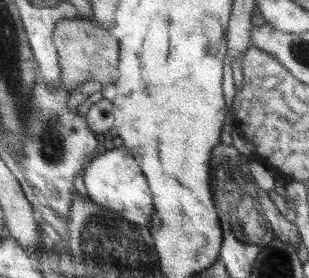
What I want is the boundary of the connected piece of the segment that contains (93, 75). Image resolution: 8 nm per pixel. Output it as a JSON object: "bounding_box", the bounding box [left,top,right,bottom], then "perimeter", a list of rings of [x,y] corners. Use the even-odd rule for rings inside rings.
{"bounding_box":[52,17,120,94],"perimeter":[[[90,17],[61,19],[56,22],[52,42],[58,55],[61,84],[68,94],[88,80],[96,80],[102,85],[114,81],[120,49],[113,29],[102,27]]]}

